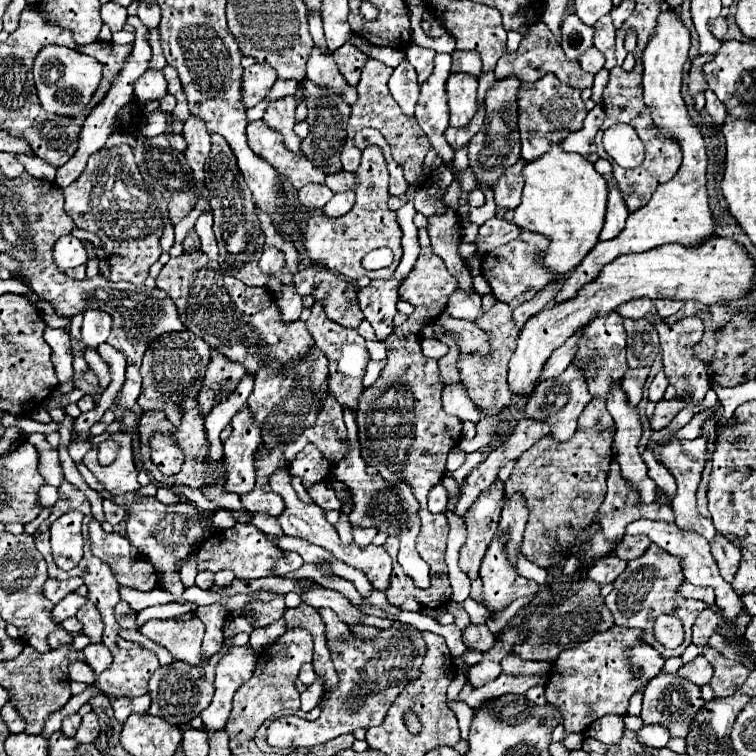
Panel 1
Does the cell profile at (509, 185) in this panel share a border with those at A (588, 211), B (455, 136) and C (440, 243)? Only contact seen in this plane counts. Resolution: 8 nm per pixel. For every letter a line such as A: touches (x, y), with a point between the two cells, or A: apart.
A: touches (523, 186)
B: apart
C: apart

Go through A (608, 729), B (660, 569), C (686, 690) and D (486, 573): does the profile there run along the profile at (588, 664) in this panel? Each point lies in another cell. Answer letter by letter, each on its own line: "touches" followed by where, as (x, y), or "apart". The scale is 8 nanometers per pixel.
A: touches (602, 717)
B: touches (636, 628)
C: touches (651, 678)
D: apart

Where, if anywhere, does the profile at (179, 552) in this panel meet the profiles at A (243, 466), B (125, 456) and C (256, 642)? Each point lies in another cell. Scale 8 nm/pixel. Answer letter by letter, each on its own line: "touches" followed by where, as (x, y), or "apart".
A: apart
B: touches (103, 484)
C: apart

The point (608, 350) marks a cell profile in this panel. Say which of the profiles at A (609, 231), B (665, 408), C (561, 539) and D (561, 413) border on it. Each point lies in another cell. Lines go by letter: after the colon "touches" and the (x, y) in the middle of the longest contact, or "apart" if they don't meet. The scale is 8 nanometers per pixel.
A: apart
B: apart
C: touches (599, 397)
D: touches (586, 376)

